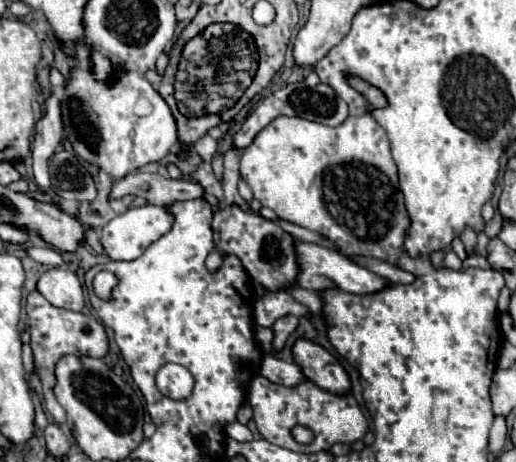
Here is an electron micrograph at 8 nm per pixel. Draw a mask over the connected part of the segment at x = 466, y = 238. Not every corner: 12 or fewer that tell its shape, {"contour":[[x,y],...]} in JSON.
{"contour":[[467,228],[459,238],[467,256],[475,254],[477,234]]}

